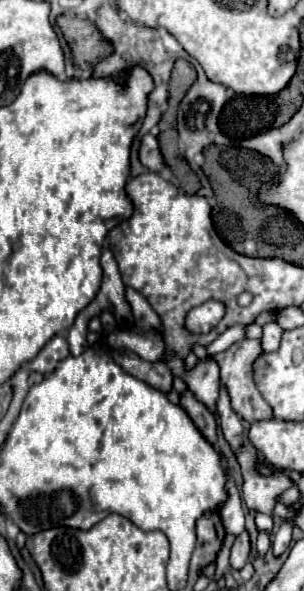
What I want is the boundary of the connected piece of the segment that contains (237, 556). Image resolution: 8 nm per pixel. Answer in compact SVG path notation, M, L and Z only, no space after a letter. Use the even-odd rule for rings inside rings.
M243 532L243 534L239 534L235 538L235 544L231 548L229 564L231 564L231 568L239 570L239 568L243 568L243 564L247 562L247 558L249 558L249 536L247 536L247 532Z

